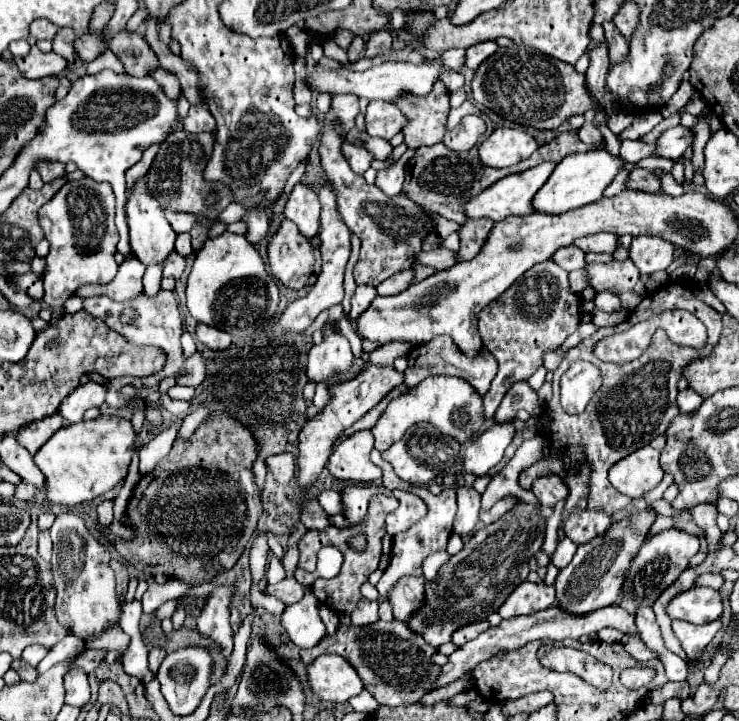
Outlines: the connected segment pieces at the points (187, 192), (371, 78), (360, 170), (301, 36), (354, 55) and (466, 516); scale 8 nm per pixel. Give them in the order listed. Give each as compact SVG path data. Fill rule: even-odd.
M176 129L174 133L168 135L168 139L160 145L154 163L148 171L148 191L154 195L154 199L158 199L158 203L162 205L162 209L168 211L176 211L176 213L192 213L196 217L206 217L206 219L216 219L232 201L234 201L234 193L222 185L222 183L206 183L204 181L204 167L212 155L212 147L214 147L214 133L198 133L198 135L190 135L184 129ZM212 189L216 189L220 193L220 201L208 209L204 203L206 193L210 193Z
M448 49L442 53L438 59L430 59L428 63L422 65L412 65L412 63L382 63L378 67L370 67L362 73L338 67L338 69L324 69L324 67L314 67L310 75L306 77L306 85L312 91L318 93L328 93L328 95L338 95L338 93L352 93L358 97L366 99L382 99L382 101L394 101L402 93L414 93L414 95L428 95L432 91L434 81L438 79L442 69L458 71L464 67L464 49Z
M350 143L342 145L342 153L344 153L346 161L350 163L350 167L356 175L364 175L364 171L374 161L374 157L364 147L356 147L356 145L350 145Z
M292 25L288 31L286 31L290 43L292 43L292 49L296 55L300 57L306 57L306 45L308 45L308 37L306 37L306 31L298 25Z
M354 37L348 50L348 60L350 63L355 63L362 57L364 53L364 39L362 37Z
M458 487L456 489L456 501L458 501L458 513L454 519L454 531L462 537L470 535L474 525L478 523L480 513L480 493L472 487Z

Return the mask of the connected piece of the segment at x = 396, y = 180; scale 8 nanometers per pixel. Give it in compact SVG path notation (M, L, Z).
M408 149L408 151L406 151L396 163L392 163L388 169L380 169L378 175L376 175L374 185L380 187L380 189L382 189L386 195L390 195L390 197L398 195L400 189L402 189L402 183L404 183L404 167L406 167L406 163L410 161L412 155L414 155L414 151Z

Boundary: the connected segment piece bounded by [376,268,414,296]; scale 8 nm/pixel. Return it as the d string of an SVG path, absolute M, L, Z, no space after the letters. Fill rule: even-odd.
M410 268L386 279L376 288L380 296L396 295L408 288L413 281L414 272Z

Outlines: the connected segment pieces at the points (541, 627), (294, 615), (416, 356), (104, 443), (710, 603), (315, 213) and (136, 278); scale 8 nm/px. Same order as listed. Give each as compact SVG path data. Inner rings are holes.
M556 605L554 607L548 607L544 611L538 611L534 615L522 615L522 617L514 617L514 619L506 619L502 621L498 627L490 627L488 631L484 631L482 635L478 635L476 639L468 641L466 645L462 645L460 649L456 649L449 657L448 662L441 668L441 673L434 681L432 689L440 689L457 679L462 678L469 671L473 670L479 663L494 657L499 651L512 651L512 649L519 649L524 647L524 643L528 641L536 641L536 639L552 639L552 641L562 641L566 637L572 637L572 639L580 639L582 635L592 635L604 627L614 627L622 633L636 633L636 625L634 625L634 617L624 611L622 607L616 607L616 605L610 605L610 607L604 607L604 609L598 609L598 611L592 611L588 615L570 615L562 609L558 609Z
M308 589L298 603L288 605L282 613L280 623L286 629L290 641L300 649L314 647L322 639L322 635L326 635L326 627L318 617L316 605L318 605L318 599Z
M434 337L430 343L412 347L412 351L408 353L404 385L414 387L416 383L420 383L424 377L430 377L430 375L456 375L456 377L466 379L480 395L484 395L488 391L496 371L498 371L498 363L496 363L494 355L490 355L490 351L486 351L486 347L482 347L482 351L476 357L466 357L466 355L462 355L462 351L458 351L458 345L450 337Z
M102 415L94 421L80 421L74 425L66 425L58 429L34 455L34 463L40 467L40 471L46 475L46 497L54 505L66 505L74 507L84 501L92 501L98 495L110 491L114 485L118 485L128 475L128 467L132 461L132 455L136 453L136 431L128 419L122 417L108 417Z
M708 587L688 589L672 599L672 603L668 605L668 615L672 619L684 619L696 625L716 621L722 615L720 593Z
M296 183L282 213L286 219L294 221L300 233L306 235L308 239L312 239L318 233L320 201L318 201L318 195L310 187Z
M129 258L122 262L114 279L105 285L82 286L73 296L84 298L107 295L115 301L136 299L143 291L143 275L146 266L136 258Z

